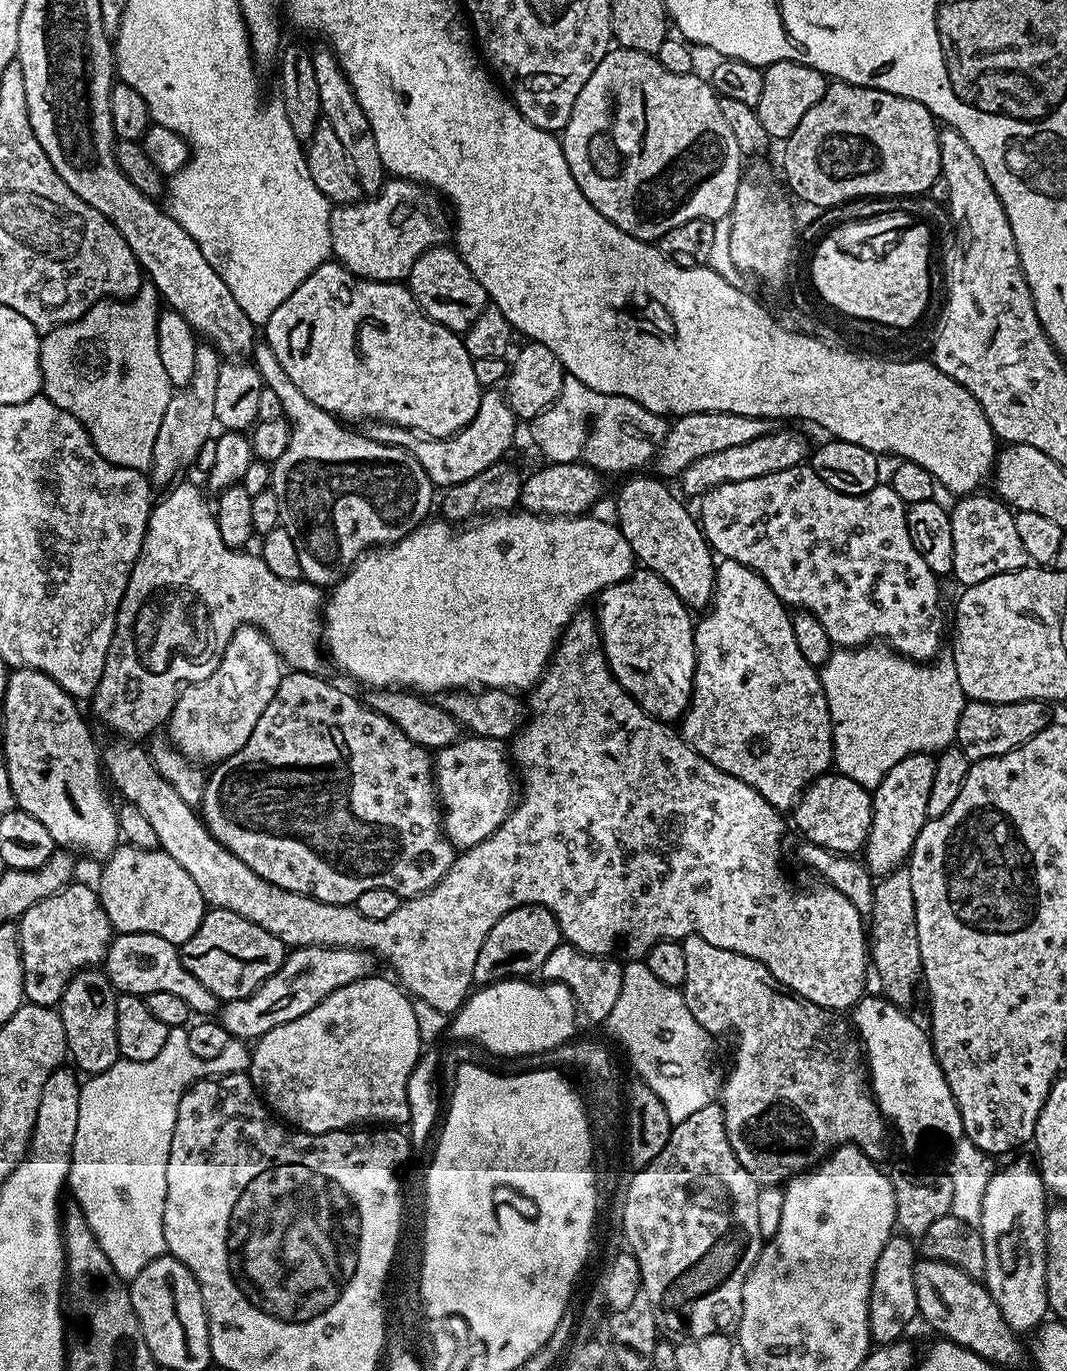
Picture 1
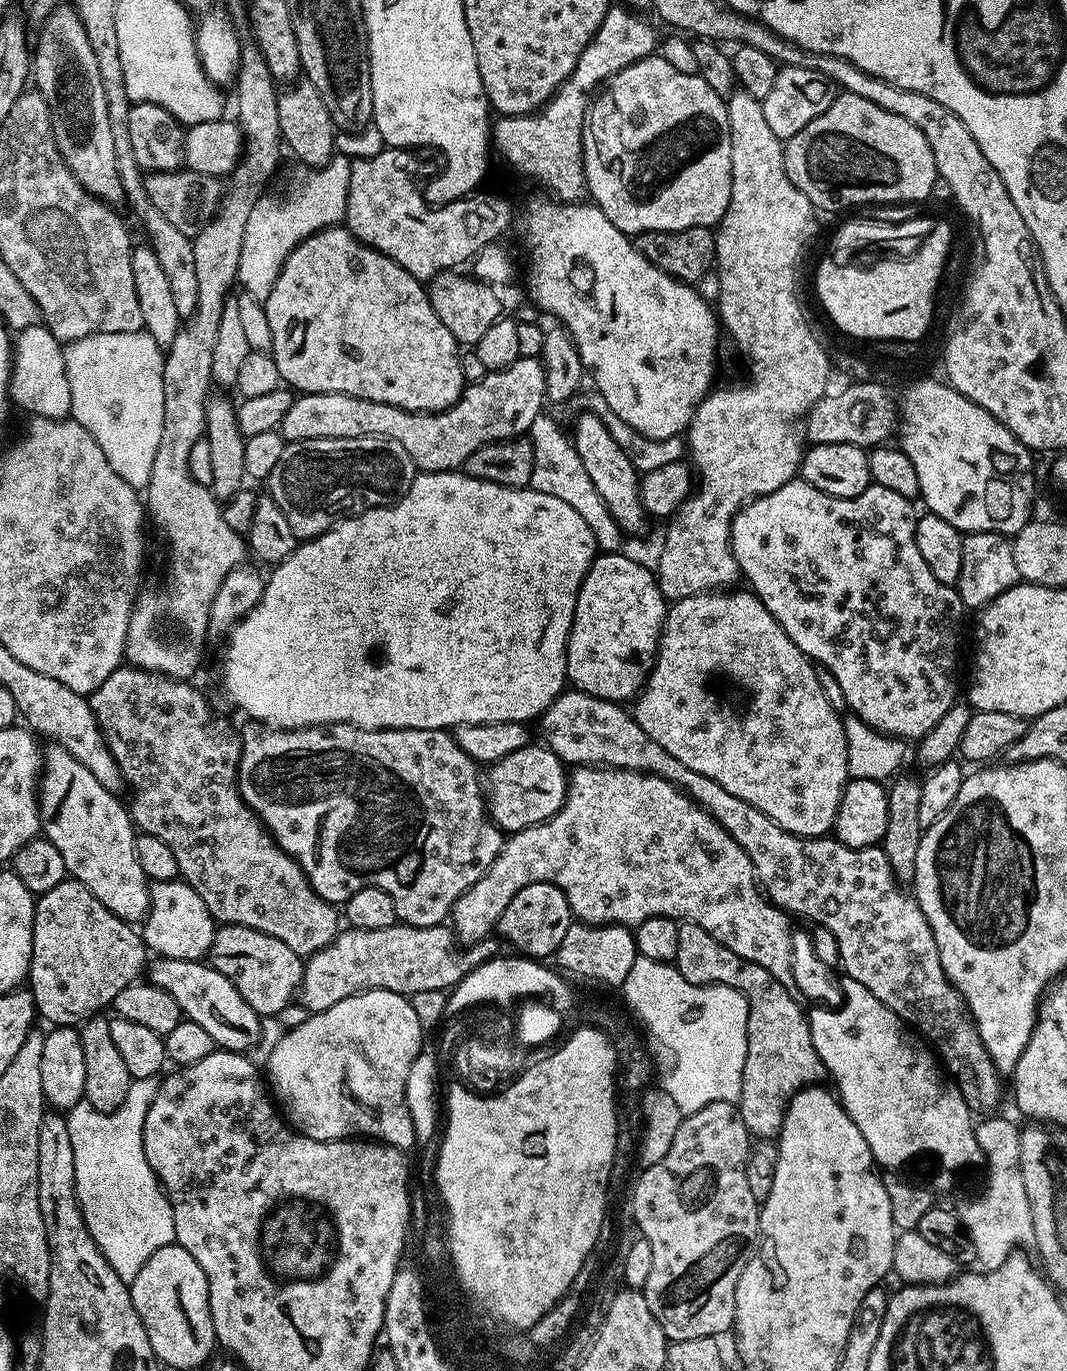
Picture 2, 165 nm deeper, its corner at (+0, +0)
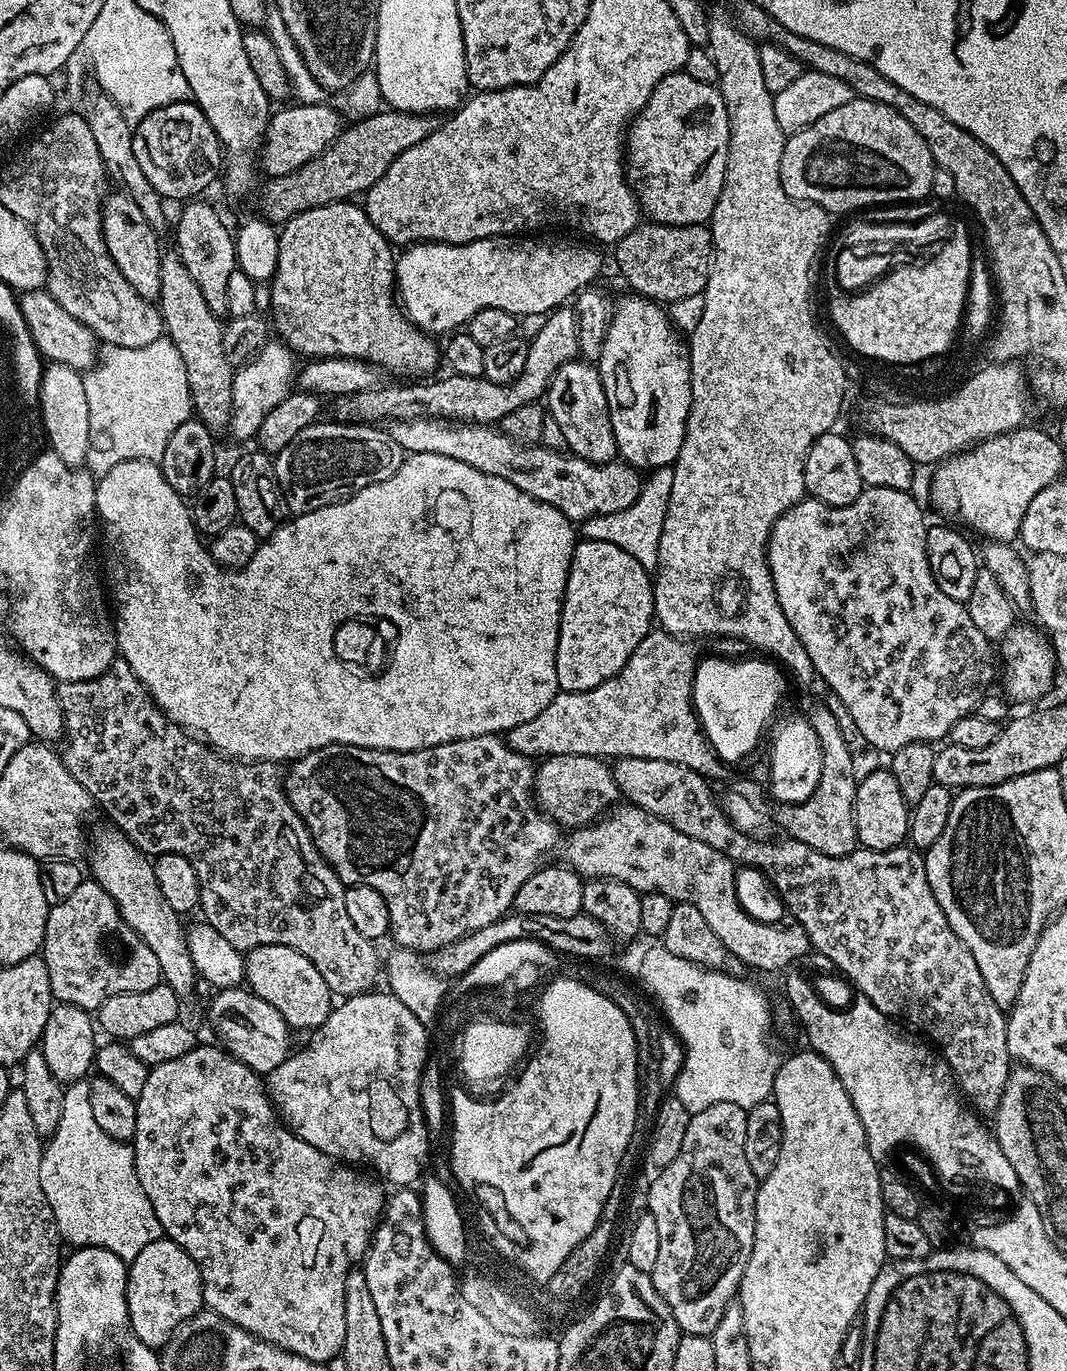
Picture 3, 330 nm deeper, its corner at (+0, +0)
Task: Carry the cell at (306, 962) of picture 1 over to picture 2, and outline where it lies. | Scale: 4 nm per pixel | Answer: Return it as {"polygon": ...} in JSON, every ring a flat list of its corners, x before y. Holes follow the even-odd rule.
{"polygon":[[397,922,386,926,386,930,345,927,325,948,304,960,304,981,300,983,298,1000,308,1007,309,1013,314,1013,334,1006,334,1002,342,1002,342,998,375,988,409,998,422,990,443,992,457,985,481,963,495,957,501,948,501,941,496,938,461,946,455,932,444,924,415,928]]}

